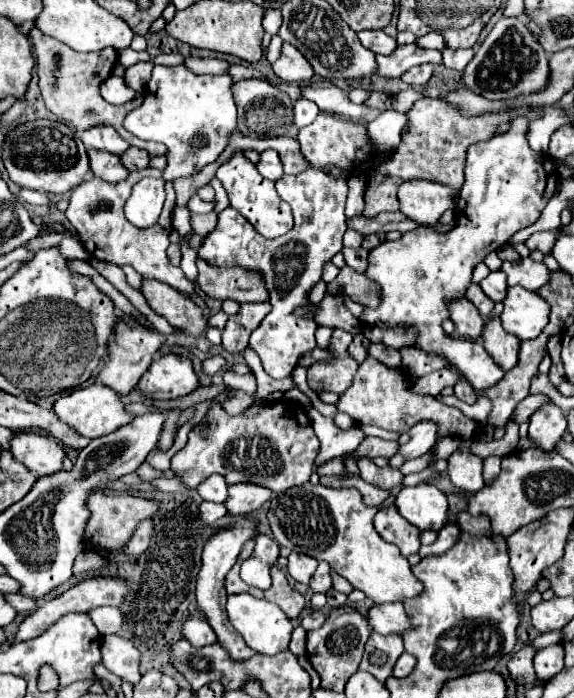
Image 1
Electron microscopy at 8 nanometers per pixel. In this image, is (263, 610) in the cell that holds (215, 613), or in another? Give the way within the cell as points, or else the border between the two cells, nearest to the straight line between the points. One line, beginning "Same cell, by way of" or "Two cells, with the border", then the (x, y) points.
Two cells, with the border (227, 595), (225, 608), (232, 627), (240, 633), (241, 638), (244, 638), (246, 645), (259, 654)

